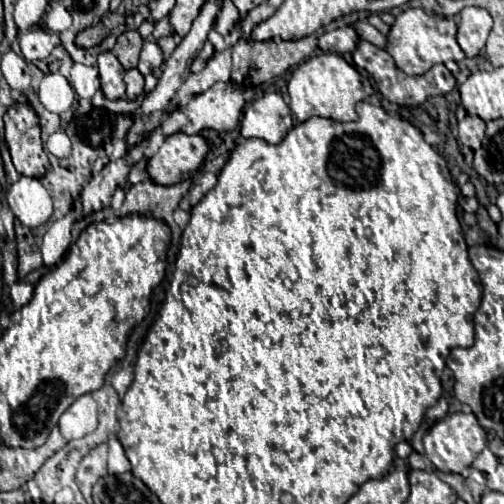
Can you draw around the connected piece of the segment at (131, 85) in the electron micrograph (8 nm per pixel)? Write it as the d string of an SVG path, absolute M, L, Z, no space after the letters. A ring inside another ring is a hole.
M130 69L124 75L126 81L126 99L136 99L144 93L144 75L138 69Z

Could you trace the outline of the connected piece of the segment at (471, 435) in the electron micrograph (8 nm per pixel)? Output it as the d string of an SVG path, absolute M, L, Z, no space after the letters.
M450 413L438 423L434 423L432 429L424 435L426 457L434 463L438 471L444 473L462 473L466 467L470 467L470 463L484 447L486 447L486 431L480 427L474 413Z

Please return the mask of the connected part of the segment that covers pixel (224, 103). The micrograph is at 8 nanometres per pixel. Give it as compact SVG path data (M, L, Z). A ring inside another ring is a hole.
M214 83L208 91L196 95L186 109L170 113L164 123L162 123L162 131L164 135L172 135L172 133L200 133L202 129L216 129L216 131L234 131L238 127L240 121L240 113L244 107L244 89L234 87L232 83Z

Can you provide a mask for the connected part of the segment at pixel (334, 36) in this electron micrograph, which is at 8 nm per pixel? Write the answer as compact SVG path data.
M334 29L330 33L324 33L318 39L318 45L322 51L334 51L334 53L350 53L358 45L358 33L356 29Z

